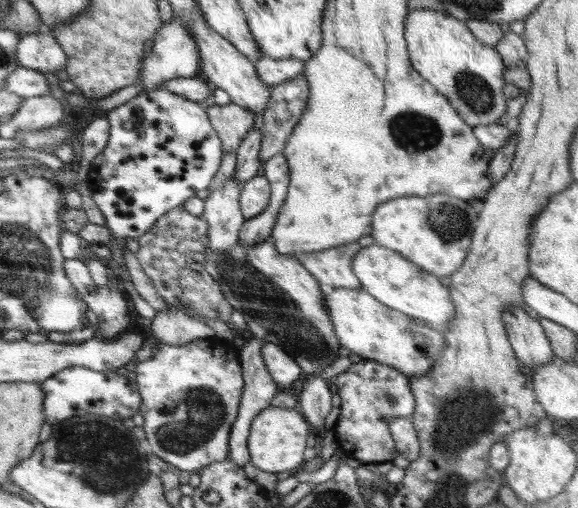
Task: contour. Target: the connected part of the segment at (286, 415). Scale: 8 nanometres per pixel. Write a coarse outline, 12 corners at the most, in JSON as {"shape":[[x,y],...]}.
{"shape":[[268,407],[252,420],[251,464],[295,472],[310,424],[295,409]]}

